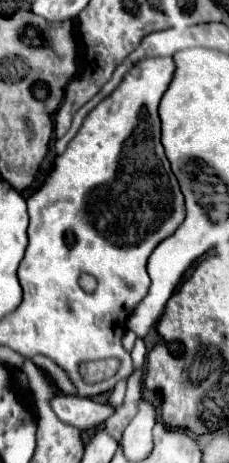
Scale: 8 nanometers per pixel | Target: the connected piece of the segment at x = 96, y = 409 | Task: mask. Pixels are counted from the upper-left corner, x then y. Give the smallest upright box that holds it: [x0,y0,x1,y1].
[51,396,113,430]

